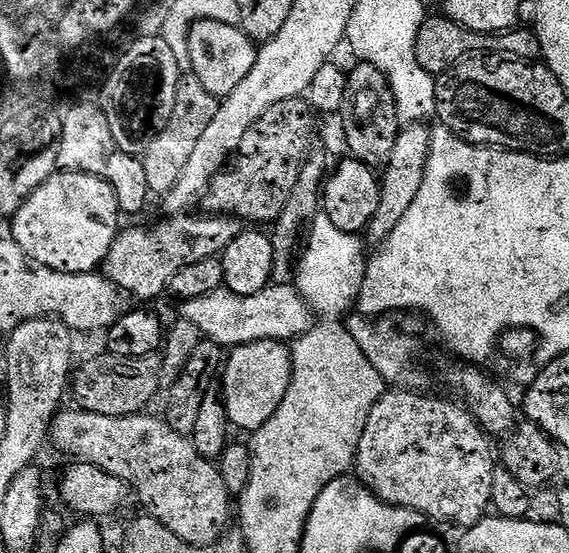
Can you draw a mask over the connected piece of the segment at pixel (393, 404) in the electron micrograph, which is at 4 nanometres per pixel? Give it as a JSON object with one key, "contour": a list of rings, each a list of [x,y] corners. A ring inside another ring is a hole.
{"contour":[[[388,389],[380,396],[356,450],[355,474],[383,503],[405,507],[425,520],[441,519],[459,529],[473,527],[489,514],[492,501],[494,466],[489,436],[459,402],[420,394],[424,393],[416,389]]]}

